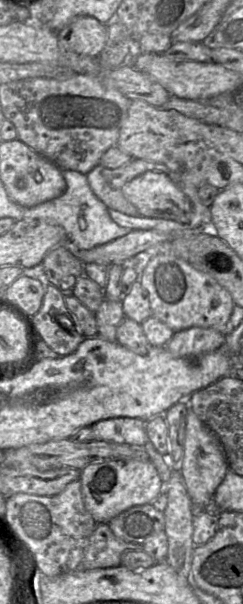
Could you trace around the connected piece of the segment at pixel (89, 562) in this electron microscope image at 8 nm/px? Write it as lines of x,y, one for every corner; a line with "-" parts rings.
97,523
79,569
118,567
121,565
122,554
129,550
143,550
142,544
125,542
114,535
108,523

